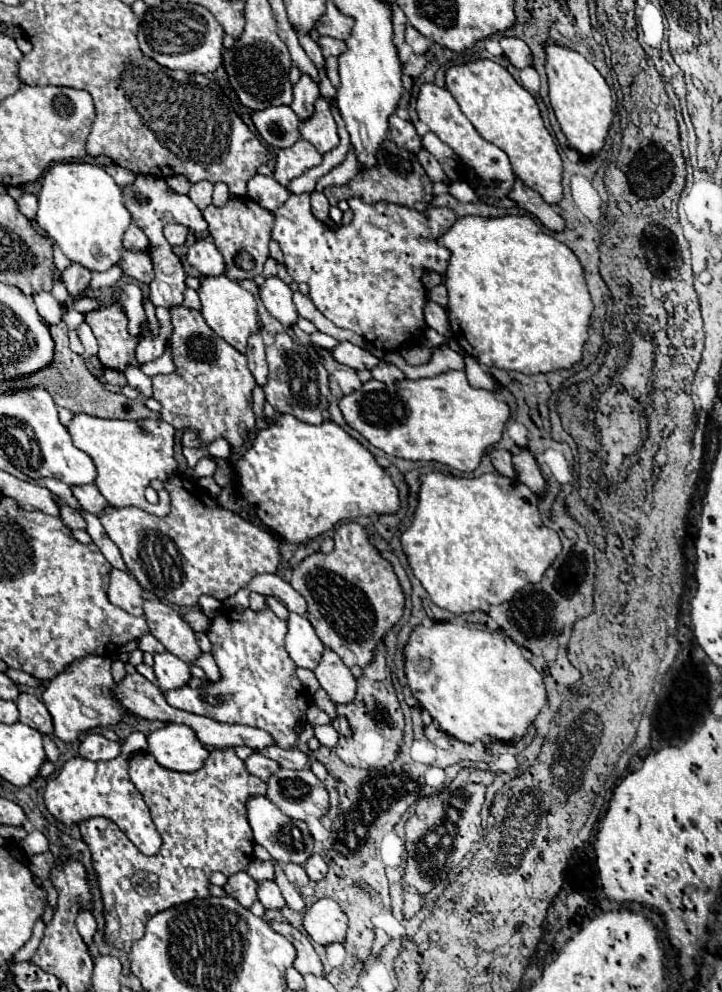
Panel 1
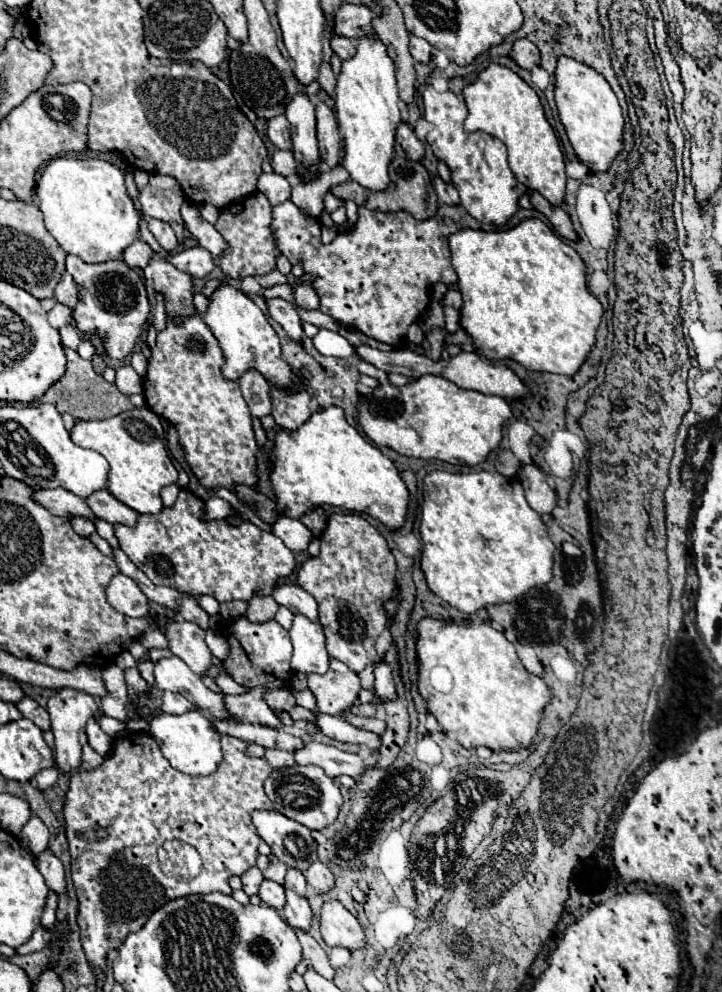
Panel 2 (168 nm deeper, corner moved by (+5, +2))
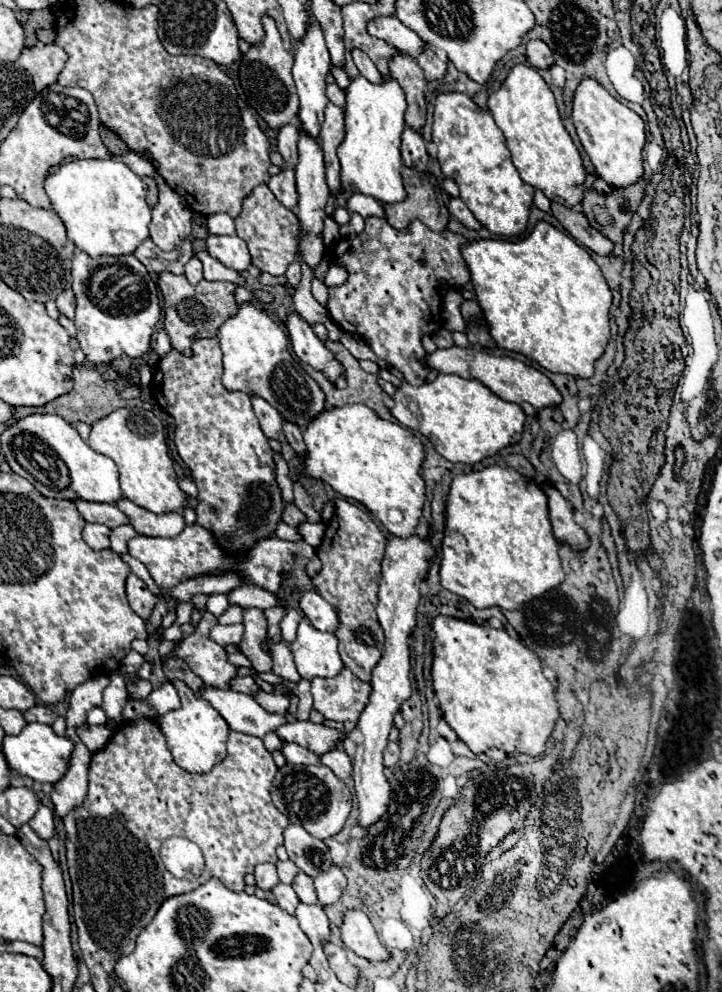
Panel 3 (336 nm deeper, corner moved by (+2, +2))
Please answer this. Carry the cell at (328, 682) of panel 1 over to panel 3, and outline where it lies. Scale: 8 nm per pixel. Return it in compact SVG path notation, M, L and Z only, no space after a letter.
M349 668L333 678L313 678L313 708L335 722L357 722L369 702L371 684L359 680Z

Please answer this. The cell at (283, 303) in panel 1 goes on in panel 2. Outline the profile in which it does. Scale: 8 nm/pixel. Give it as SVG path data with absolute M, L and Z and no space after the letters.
M268 298L266 300L268 304L268 312L270 316L286 330L286 334L300 342L300 336L302 336L302 320L298 316L298 310L292 302L284 300L284 298Z

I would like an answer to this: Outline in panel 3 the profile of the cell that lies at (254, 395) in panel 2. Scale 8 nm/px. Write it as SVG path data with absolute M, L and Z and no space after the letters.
M253 396L251 402L253 402L253 410L255 410L257 418L259 418L259 424L261 424L263 434L265 434L267 438L277 440L279 444L285 444L287 438L285 438L285 434L283 434L283 420L281 420L279 412L277 412L273 406L265 404L265 400L261 400L261 398L257 398L257 396Z

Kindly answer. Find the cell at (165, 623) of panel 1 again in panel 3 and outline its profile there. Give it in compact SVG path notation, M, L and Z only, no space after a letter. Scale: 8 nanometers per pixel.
M201 626L177 646L173 656L185 660L203 684L211 688L227 690L231 680L237 676L237 666L227 660L225 648L215 644L209 638L207 628Z

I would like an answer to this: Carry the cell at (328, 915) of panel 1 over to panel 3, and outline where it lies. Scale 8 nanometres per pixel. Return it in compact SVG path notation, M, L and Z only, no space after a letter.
M349 910L341 926L341 938L345 948L371 962L389 960L387 948L381 944L369 916L363 910Z

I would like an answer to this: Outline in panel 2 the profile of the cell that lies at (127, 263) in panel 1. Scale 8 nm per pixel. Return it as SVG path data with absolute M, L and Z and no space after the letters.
M152 256L148 266L142 268L144 278L150 286L154 286L156 292L162 292L166 296L166 314L174 316L178 320L180 316L196 314L196 308L192 306L192 278L188 278L186 272L172 266L162 256Z

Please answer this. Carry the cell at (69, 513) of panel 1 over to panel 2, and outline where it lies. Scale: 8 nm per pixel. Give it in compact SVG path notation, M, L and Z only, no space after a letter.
M74 516L70 522L72 522L72 528L74 528L80 536L84 536L84 538L86 538L86 536L90 536L90 534L96 530L96 528L94 528L94 524L92 524L92 520L82 518L82 516Z

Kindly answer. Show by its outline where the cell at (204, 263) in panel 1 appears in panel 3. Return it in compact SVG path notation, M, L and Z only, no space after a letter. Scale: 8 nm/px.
M191 258L185 266L185 276L191 284L199 284L203 280L203 264L197 258Z

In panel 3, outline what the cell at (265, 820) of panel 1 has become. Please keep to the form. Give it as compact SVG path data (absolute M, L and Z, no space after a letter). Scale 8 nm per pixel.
M289 824L285 830L285 848L289 858L311 878L331 868L331 854L325 842L313 838L301 824Z

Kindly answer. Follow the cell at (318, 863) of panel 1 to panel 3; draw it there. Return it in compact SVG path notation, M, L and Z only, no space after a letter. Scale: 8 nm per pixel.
M331 866L329 872L323 872L321 876L315 878L315 890L321 906L335 904L345 892L345 888L347 888L347 878L339 866Z

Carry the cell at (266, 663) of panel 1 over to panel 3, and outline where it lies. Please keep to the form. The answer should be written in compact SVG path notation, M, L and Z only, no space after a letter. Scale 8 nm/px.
M165 682L163 686L155 688L155 690L147 696L147 702L149 702L149 706L157 712L157 716L163 716L165 712L181 706L179 696L177 696L177 690L173 688L171 682Z

